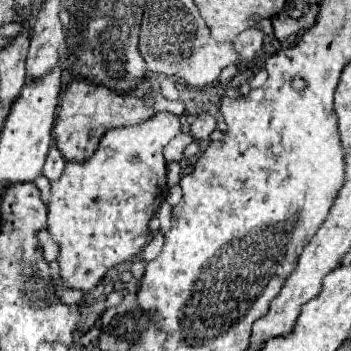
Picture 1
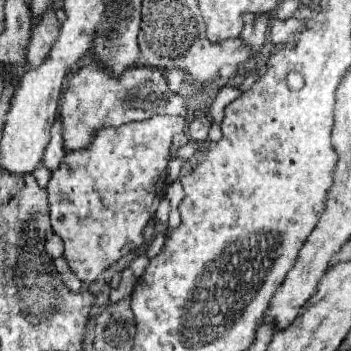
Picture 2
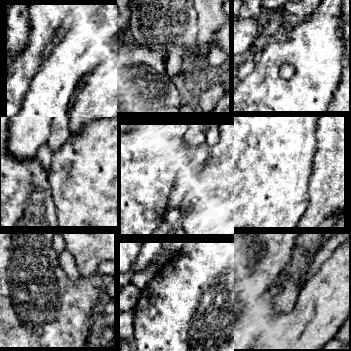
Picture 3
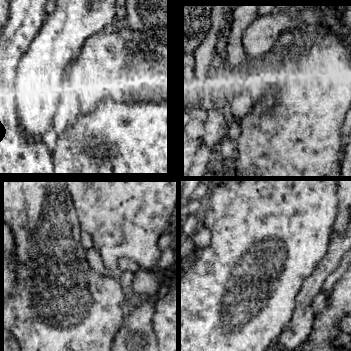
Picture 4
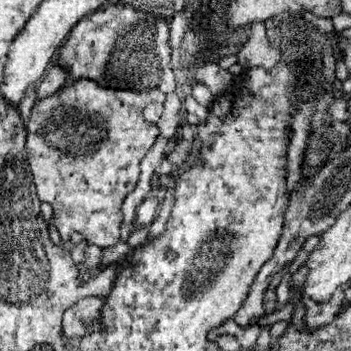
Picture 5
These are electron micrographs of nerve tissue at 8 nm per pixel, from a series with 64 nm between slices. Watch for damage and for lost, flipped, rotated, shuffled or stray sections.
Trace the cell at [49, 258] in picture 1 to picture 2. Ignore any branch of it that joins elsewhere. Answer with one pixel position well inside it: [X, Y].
[55, 247]

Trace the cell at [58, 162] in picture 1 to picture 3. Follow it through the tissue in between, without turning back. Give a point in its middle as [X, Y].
[60, 132]

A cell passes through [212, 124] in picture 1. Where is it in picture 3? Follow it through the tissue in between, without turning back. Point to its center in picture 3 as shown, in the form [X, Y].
[195, 138]

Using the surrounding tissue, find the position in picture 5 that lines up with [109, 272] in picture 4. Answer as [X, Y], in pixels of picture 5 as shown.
[67, 250]

